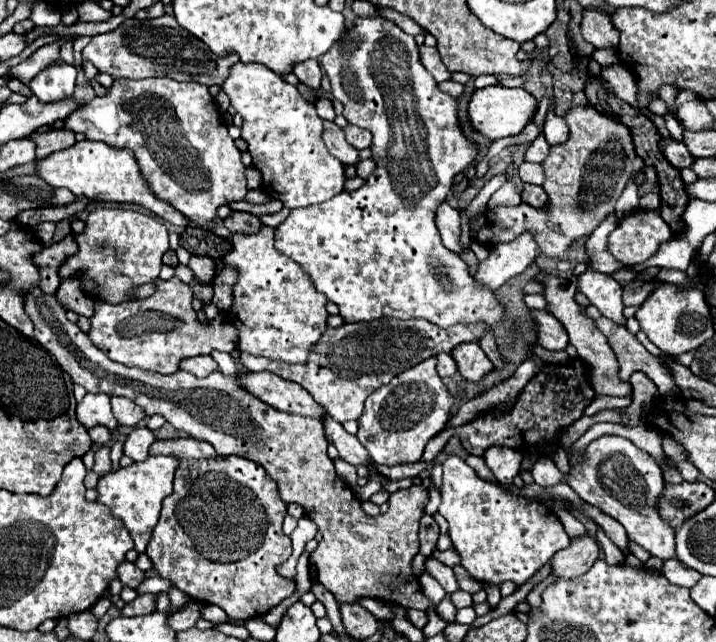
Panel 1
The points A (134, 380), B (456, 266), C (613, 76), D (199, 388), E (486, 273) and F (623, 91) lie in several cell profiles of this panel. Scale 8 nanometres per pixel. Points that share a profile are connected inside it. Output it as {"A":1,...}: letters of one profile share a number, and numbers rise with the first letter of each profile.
{"A":1,"B":2,"C":3,"D":1,"E":4,"F":3}

